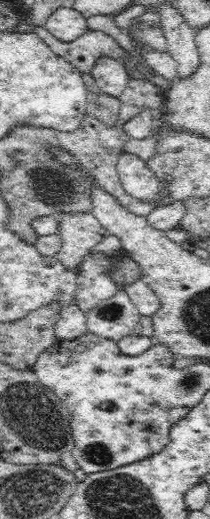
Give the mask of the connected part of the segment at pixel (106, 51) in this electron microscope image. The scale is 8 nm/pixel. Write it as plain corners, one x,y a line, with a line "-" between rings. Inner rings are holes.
42,26
30,27
30,31
42,38
53,53
74,64
83,73
90,74
100,59
110,57
126,67
134,80
144,80
142,71
138,69
140,61
134,61
130,51
120,47
110,35
102,31
88,29
68,42
60,41

